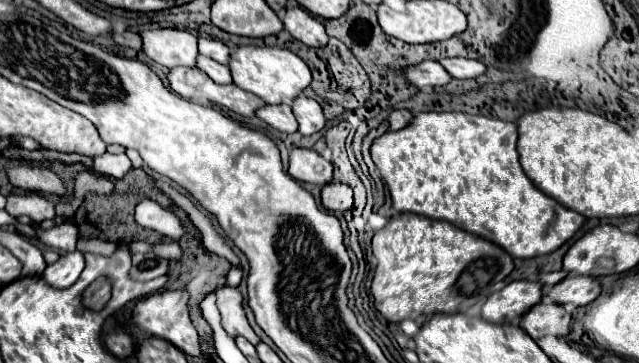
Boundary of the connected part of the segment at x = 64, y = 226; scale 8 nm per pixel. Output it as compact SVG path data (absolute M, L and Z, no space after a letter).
M66 220L50 230L44 230L40 228L38 224L32 224L34 232L36 232L36 238L40 242L44 242L46 246L52 246L52 248L58 248L58 250L64 250L64 252L74 252L76 250L76 240L78 240L78 228L74 226L72 220Z

